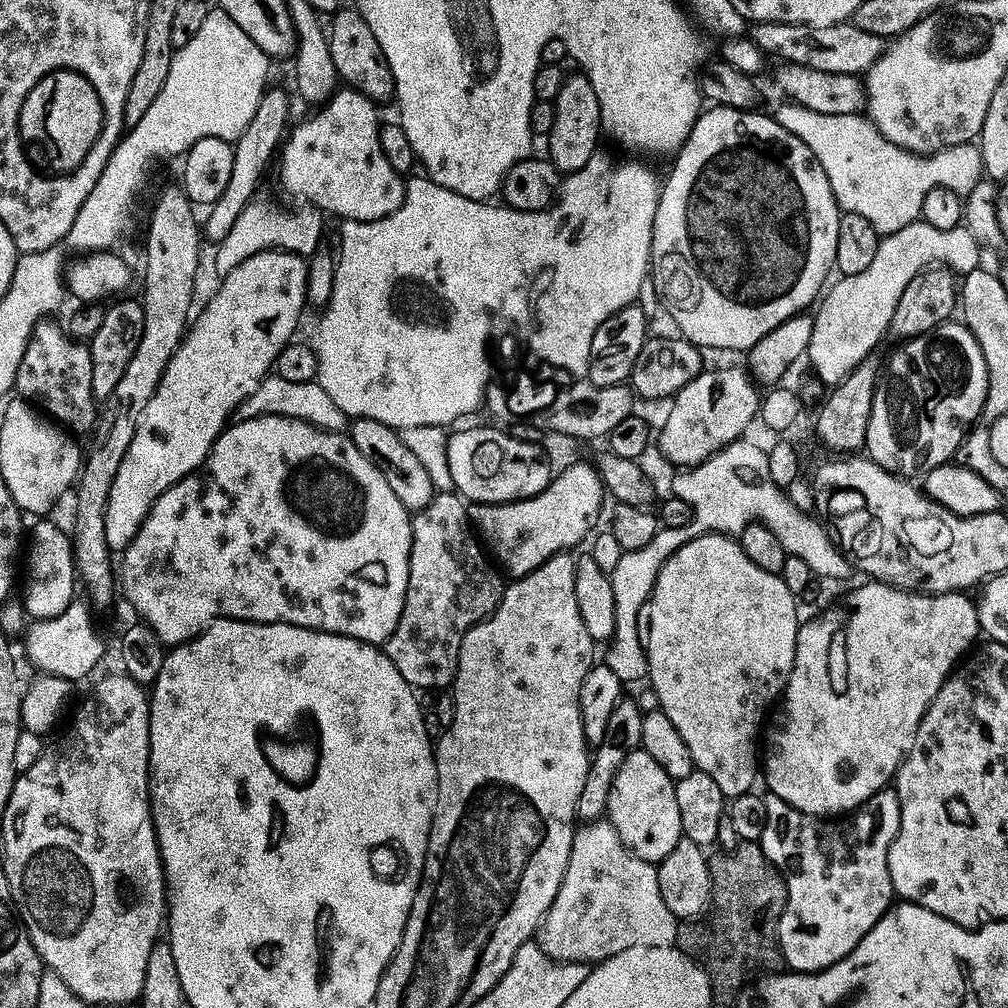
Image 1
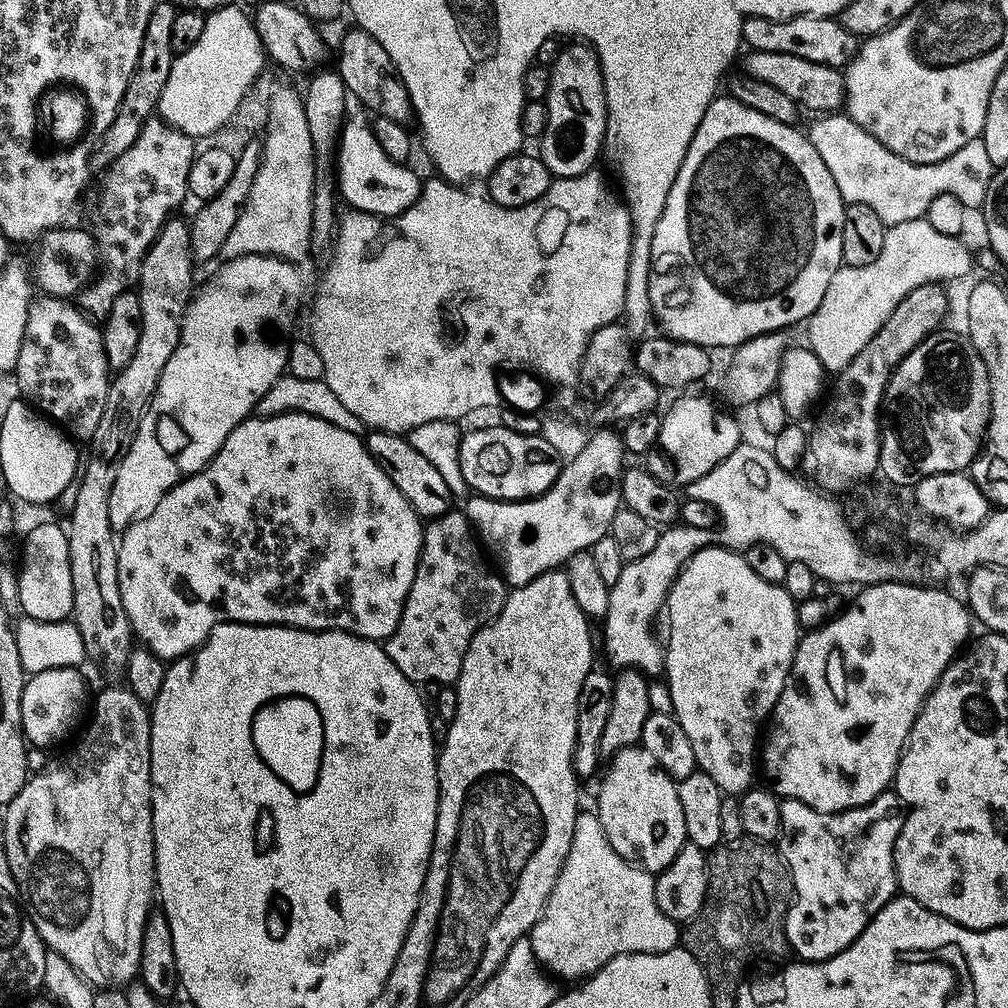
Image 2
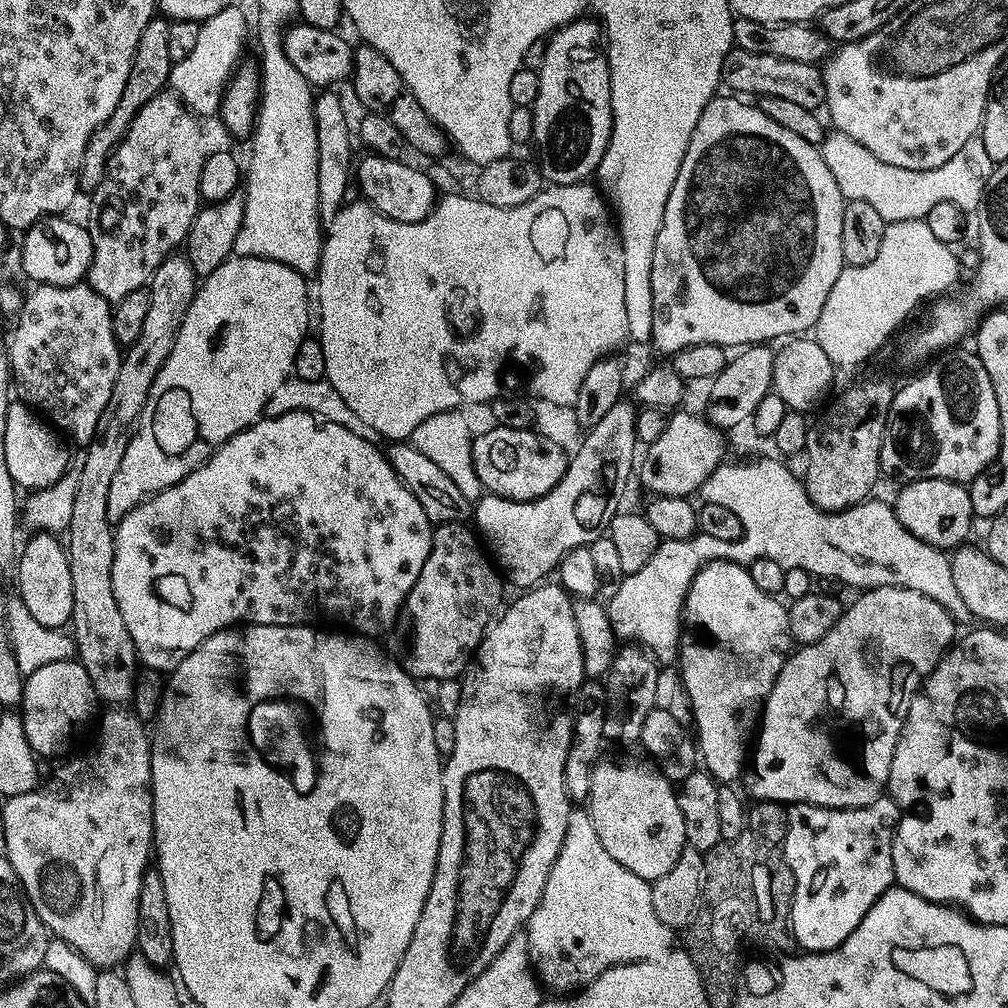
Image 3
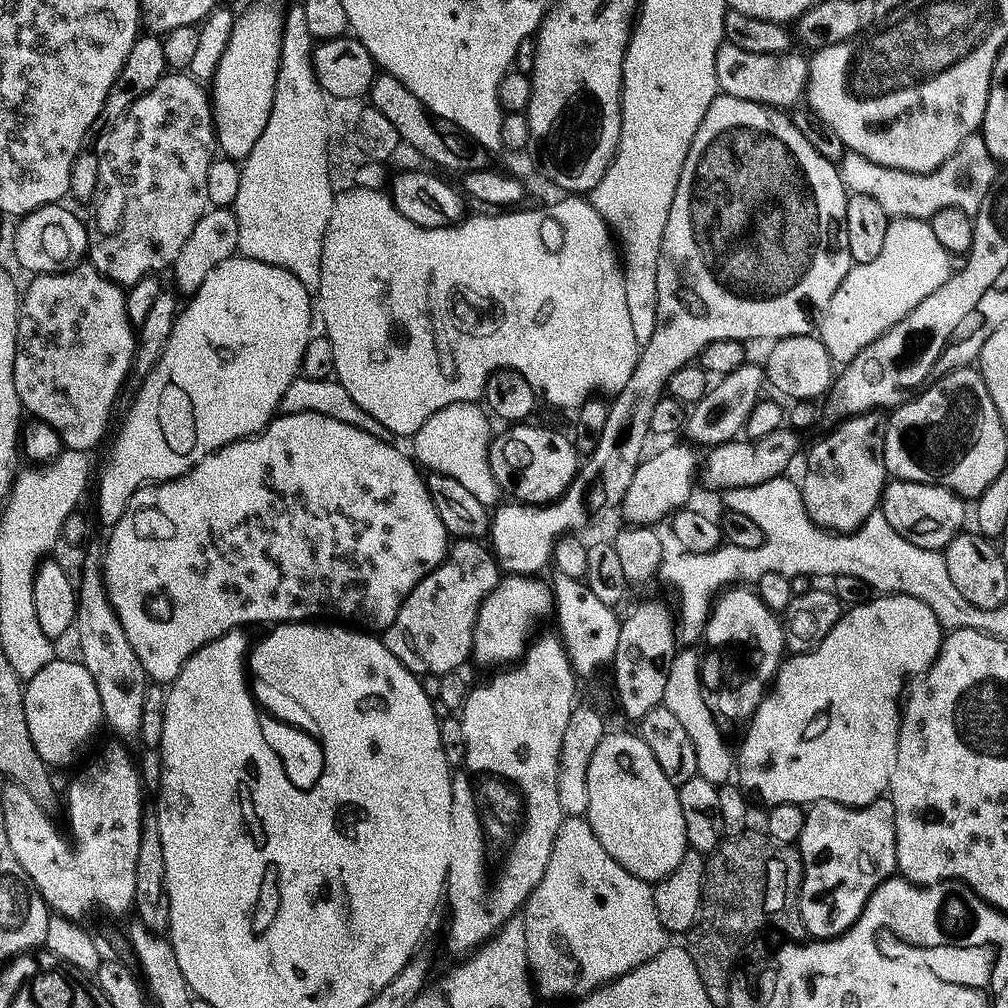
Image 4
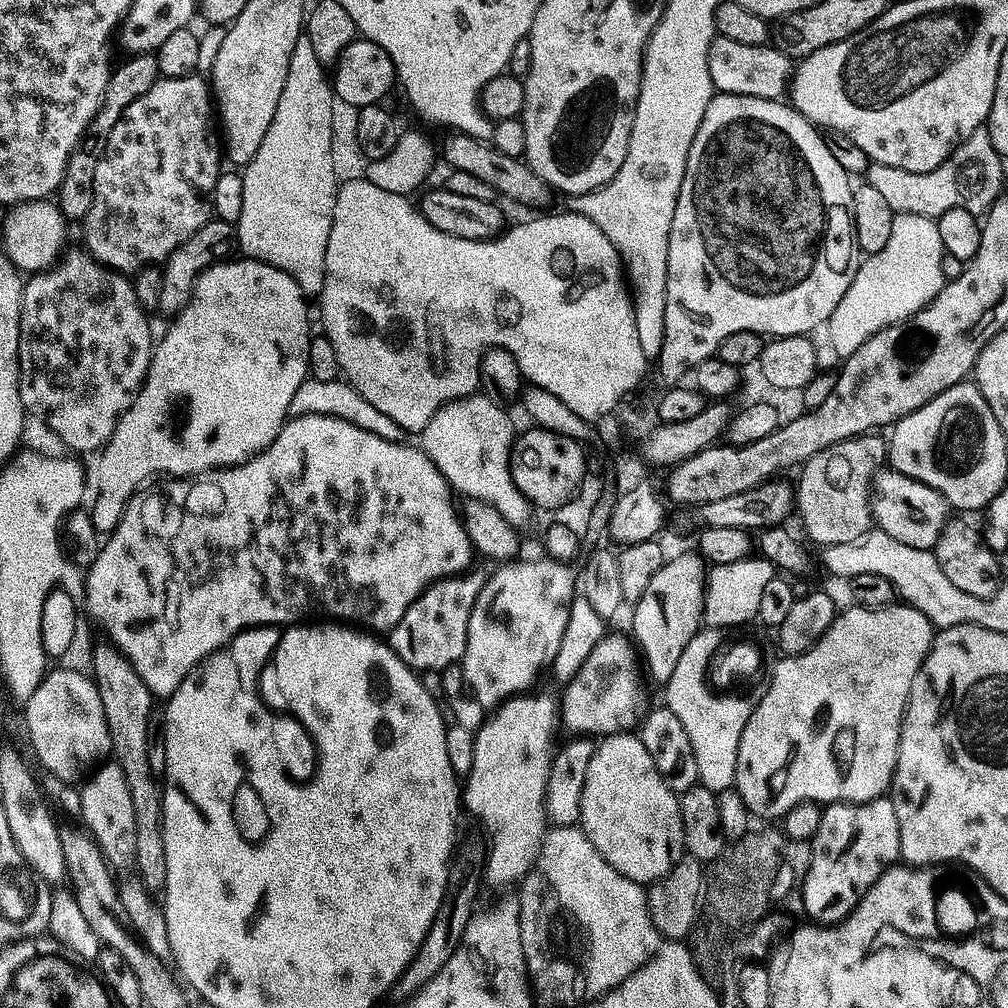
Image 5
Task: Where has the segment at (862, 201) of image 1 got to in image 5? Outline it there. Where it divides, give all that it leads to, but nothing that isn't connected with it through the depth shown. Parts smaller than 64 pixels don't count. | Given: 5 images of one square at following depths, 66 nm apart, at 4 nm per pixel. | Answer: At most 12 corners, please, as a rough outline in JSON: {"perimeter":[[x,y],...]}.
{"perimeter":[[987,127],[938,170],[873,167],[896,214],[980,218],[1005,191]]}

